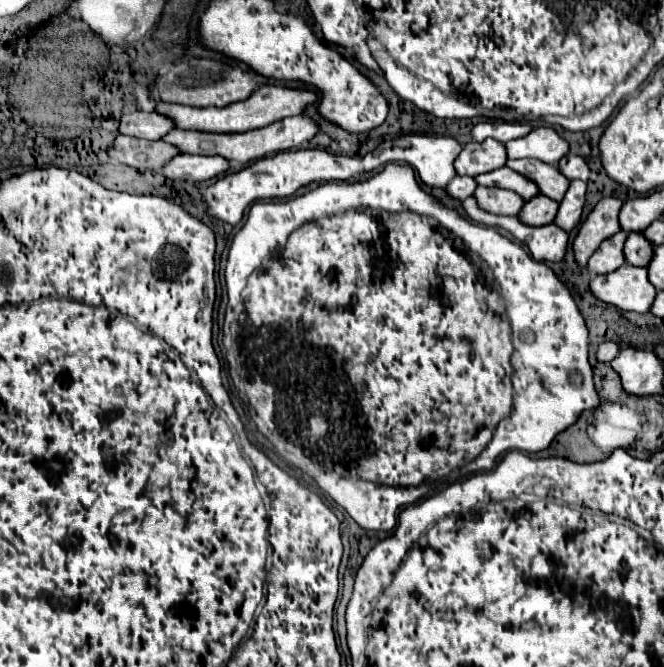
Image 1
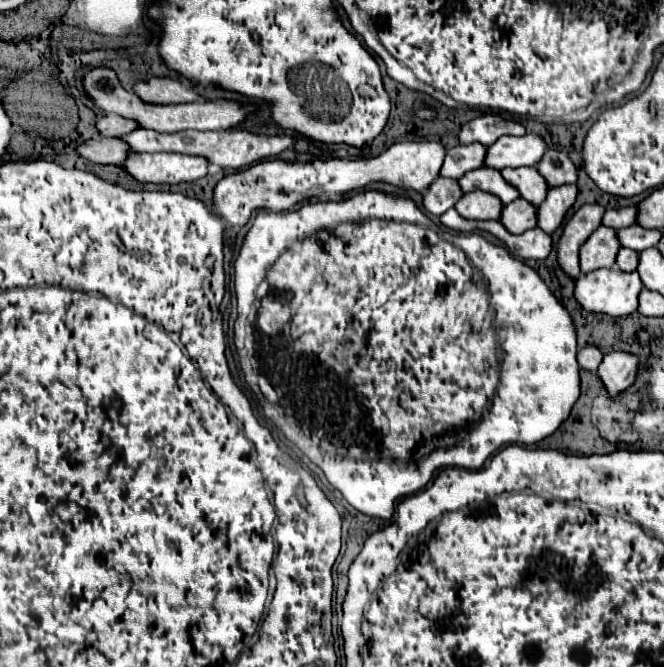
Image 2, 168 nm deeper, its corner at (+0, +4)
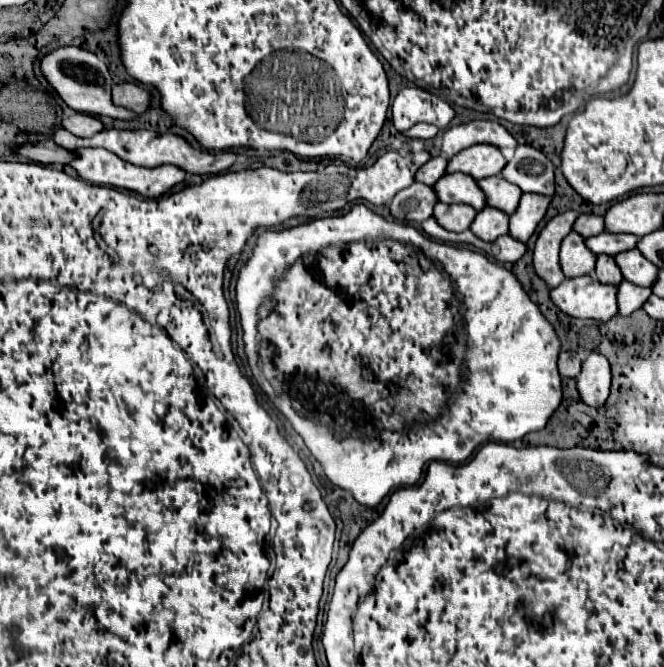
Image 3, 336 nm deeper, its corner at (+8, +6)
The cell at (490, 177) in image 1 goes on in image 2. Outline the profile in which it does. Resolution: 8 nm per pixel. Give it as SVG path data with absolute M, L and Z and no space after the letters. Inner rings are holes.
M475 168L471 172L467 172L461 180L459 180L463 192L471 192L471 190L485 190L491 192L495 196L501 198L503 204L509 204L513 200L517 200L517 190L511 184L505 184L505 178L501 176L501 172L497 172L495 168Z

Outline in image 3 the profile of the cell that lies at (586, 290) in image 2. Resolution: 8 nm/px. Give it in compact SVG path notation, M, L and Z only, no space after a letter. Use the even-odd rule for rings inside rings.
M579 276L553 288L551 302L573 318L607 322L617 314L615 292L617 286L601 284L593 276Z

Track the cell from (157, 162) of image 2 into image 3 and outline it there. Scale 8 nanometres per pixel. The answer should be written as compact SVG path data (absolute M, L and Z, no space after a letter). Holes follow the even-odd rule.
M75 148L73 154L75 154L75 158L69 162L69 166L85 182L105 184L105 186L113 186L113 188L121 188L121 190L131 190L131 192L137 192L145 198L159 198L167 190L171 190L175 184L185 180L185 172L177 166L141 168L141 166L135 166L135 164L129 164L129 162L123 162L115 154L109 154L109 150L105 150L105 148Z

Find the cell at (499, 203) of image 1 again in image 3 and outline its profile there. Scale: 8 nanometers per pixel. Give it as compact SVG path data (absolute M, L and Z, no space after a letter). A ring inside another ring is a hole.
M437 202L433 210L433 218L437 218L439 226L445 230L467 230L475 218L475 210L467 204L441 204Z

